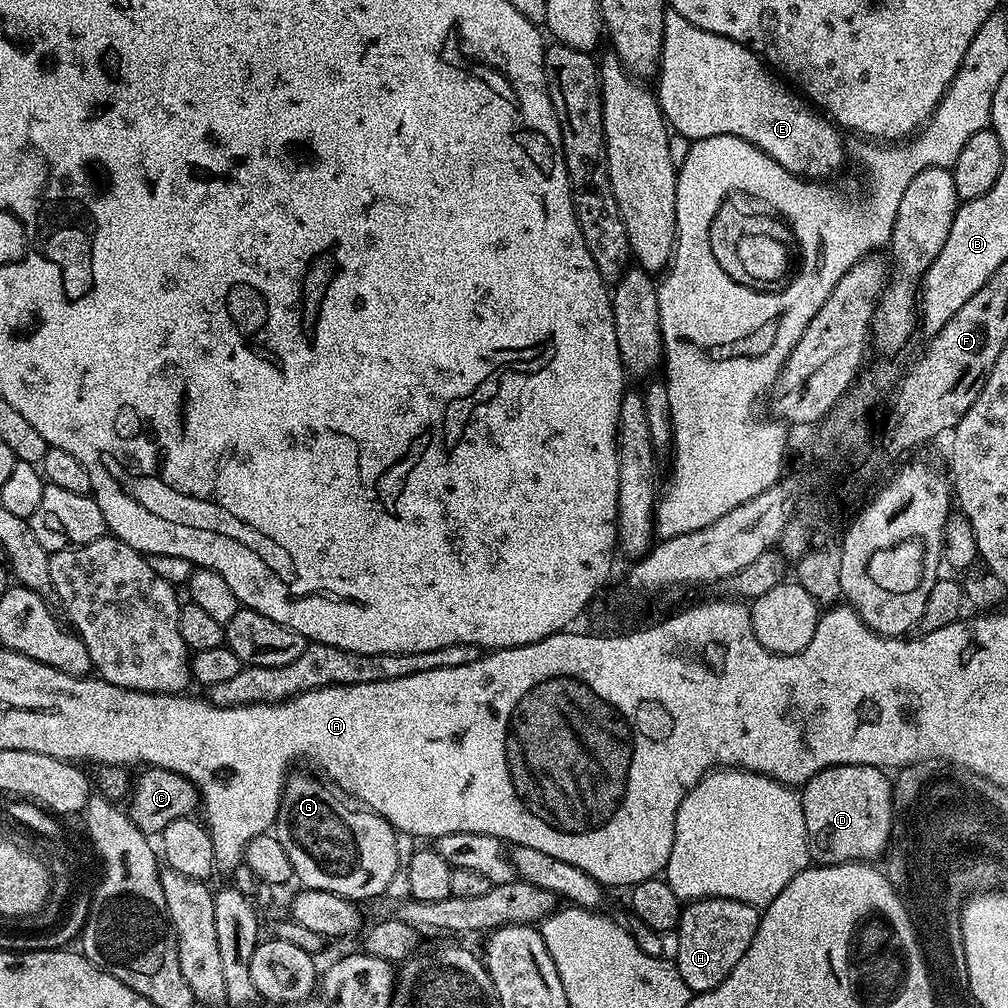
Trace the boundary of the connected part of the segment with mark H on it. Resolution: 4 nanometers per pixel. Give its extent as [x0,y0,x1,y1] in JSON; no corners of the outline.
[674,896,761,994]

